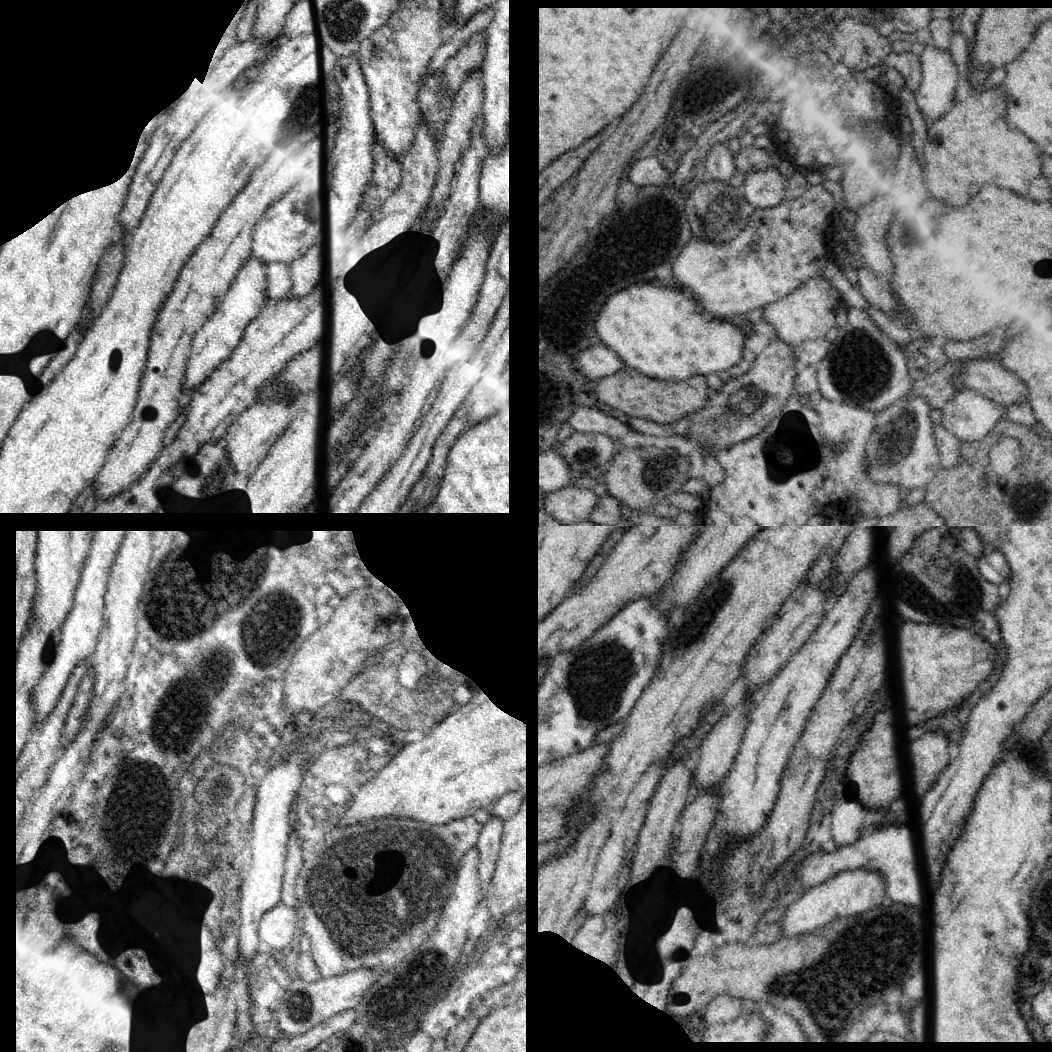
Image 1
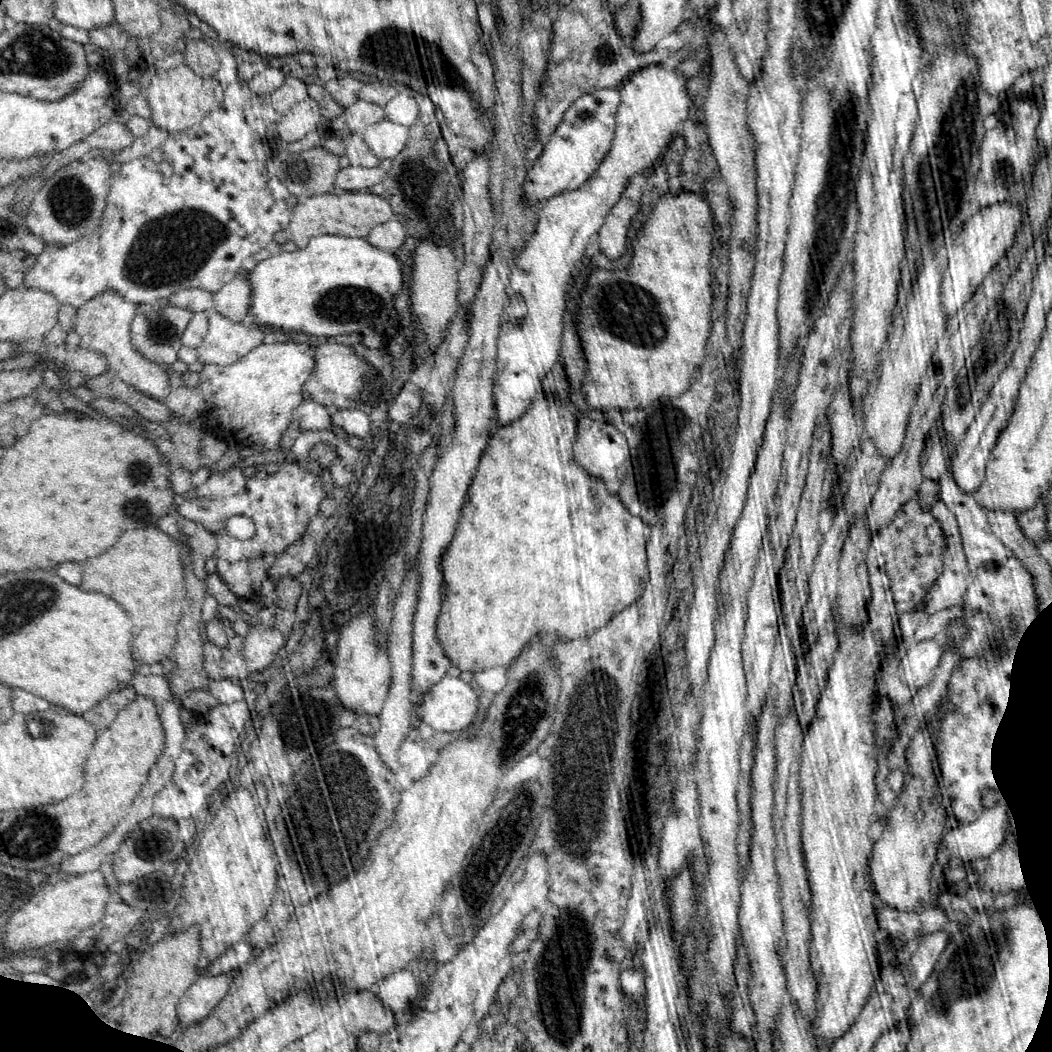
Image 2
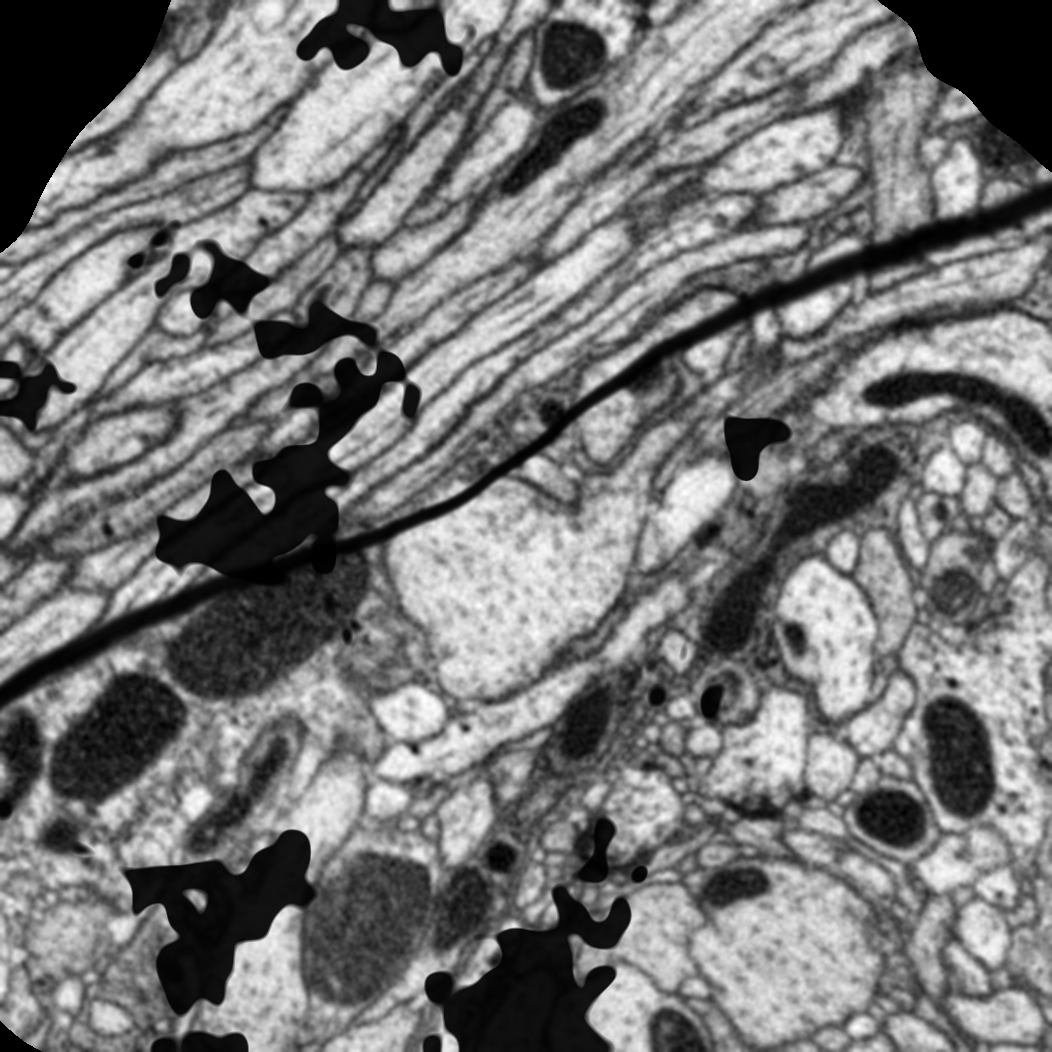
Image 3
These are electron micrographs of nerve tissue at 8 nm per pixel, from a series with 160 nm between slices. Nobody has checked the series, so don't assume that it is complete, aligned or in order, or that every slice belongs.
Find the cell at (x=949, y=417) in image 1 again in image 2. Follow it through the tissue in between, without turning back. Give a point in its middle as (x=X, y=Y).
(x=27, y=313)

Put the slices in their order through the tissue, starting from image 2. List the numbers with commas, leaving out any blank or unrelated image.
2, 3, 1

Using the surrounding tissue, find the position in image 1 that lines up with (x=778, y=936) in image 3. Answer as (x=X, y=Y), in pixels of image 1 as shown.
(x=994, y=255)

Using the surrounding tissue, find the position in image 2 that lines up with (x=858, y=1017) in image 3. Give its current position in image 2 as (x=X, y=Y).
(x=0, y=456)

